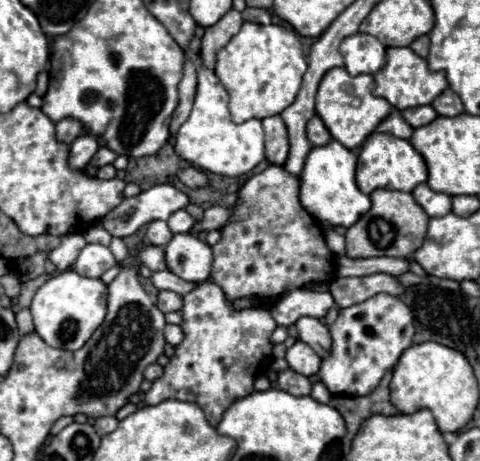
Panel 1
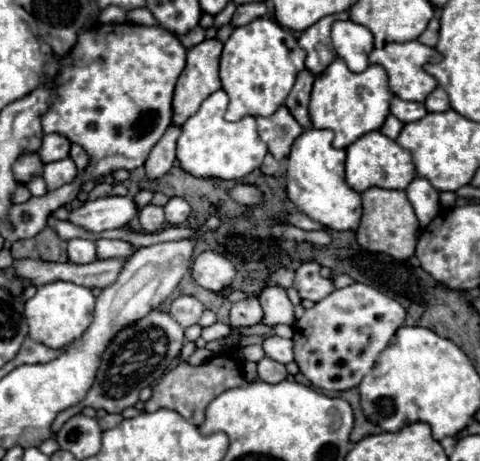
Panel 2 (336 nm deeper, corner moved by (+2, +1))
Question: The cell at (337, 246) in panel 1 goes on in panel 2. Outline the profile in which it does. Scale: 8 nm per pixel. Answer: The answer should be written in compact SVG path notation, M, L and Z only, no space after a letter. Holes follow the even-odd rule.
M312 261L302 263L296 269L294 287L298 289L302 299L312 299L312 301L320 301L320 299L328 297L332 291L336 291L332 279L324 279L318 271L312 269Z

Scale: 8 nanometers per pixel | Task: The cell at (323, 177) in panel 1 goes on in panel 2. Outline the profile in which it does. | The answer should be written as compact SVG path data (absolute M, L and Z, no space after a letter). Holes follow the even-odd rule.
M306 129L292 145L286 169L286 193L288 199L308 215L332 231L354 231L362 217L360 193L352 191L344 179L346 151L332 147L332 131Z

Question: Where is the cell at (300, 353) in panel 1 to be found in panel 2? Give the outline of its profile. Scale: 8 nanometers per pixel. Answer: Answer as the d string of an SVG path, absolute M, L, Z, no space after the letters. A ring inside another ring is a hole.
M272 335L268 337L264 343L262 343L264 351L266 351L266 357L278 361L278 363L292 363L294 361L294 351L292 351L292 339L282 339L278 335Z

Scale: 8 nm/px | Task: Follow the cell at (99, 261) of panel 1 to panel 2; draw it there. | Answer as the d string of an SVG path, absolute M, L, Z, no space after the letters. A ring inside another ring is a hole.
M70 239L68 257L72 263L92 263L96 261L96 245L88 239Z

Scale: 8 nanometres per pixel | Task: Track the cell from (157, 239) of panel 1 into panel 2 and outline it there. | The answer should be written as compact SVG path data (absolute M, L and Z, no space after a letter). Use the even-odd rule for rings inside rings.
M146 205L140 209L140 225L146 233L156 233L164 227L164 209L156 205Z

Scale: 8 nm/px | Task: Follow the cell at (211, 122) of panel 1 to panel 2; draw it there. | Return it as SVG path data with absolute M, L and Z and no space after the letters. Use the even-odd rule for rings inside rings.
M218 89L214 91L200 109L186 119L182 125L182 135L178 139L176 157L180 167L194 177L216 177L216 179L240 179L250 171L258 169L264 161L266 143L258 137L256 119L240 119L230 123L224 119L228 107L228 95Z

